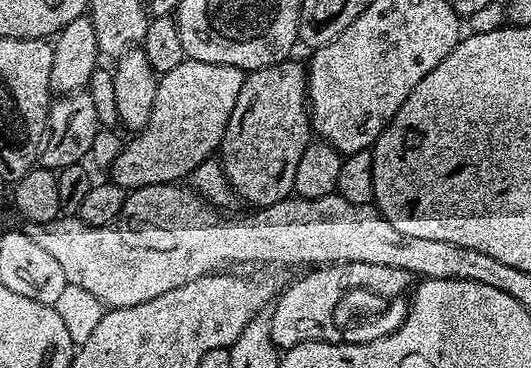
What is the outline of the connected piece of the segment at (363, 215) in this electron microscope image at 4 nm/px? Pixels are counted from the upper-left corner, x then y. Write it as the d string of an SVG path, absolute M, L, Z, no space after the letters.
M154 184L153 186L143 186L142 188L138 188L137 190L131 191L125 197L124 203L122 204L122 212L118 212L118 216L116 217L116 221L112 222L109 226L88 226L83 220L78 216L61 216L55 218L54 220L50 220L49 222L28 222L26 226L26 232L30 236L30 240L34 240L34 244L38 244L41 248L46 251L50 256L54 256L54 261L62 267L62 272L66 272L66 280L70 285L77 285L80 288L84 288L87 292L90 292L91 295L96 296L98 300L104 303L105 307L117 310L118 308L130 308L134 304L142 304L146 300L154 300L154 296L162 296L162 292L170 292L170 288L182 288L182 284L190 284L190 280L198 280L202 276L206 276L207 274L215 274L217 272L227 271L229 268L240 268L236 266L240 266L243 262L273 262L273 267L276 268L284 268L280 266L304 266L300 268L315 268L317 266L326 266L334 262L357 262L358 264L386 264L390 268L402 268L406 272L410 272L413 276L419 276L421 279L425 278L433 278L434 280L474 280L474 284L489 284L492 288L498 288L499 291L504 289L504 278L506 278L506 270L508 270L508 264L503 264L500 260L495 260L492 256L487 256L484 252L477 252L475 248L462 248L462 244L446 244L446 240L422 240L418 236L406 236L406 232L398 232L398 228L394 228L394 224L390 224L390 220L386 220L383 216L381 216L380 211L373 208L372 206L359 206L358 204L350 204L350 200L346 200L341 196L341 194L331 194L330 196L322 196L321 198L297 198L295 196L289 196L287 198L282 199L278 204L270 204L269 206L257 209L255 212L252 212L252 215L249 216L248 219L240 218L235 222L232 218L219 218L218 215L215 214L217 211L213 209L211 205L205 199L201 198L199 194L196 193L195 190L191 188L185 188L183 190L183 185L180 184Z

